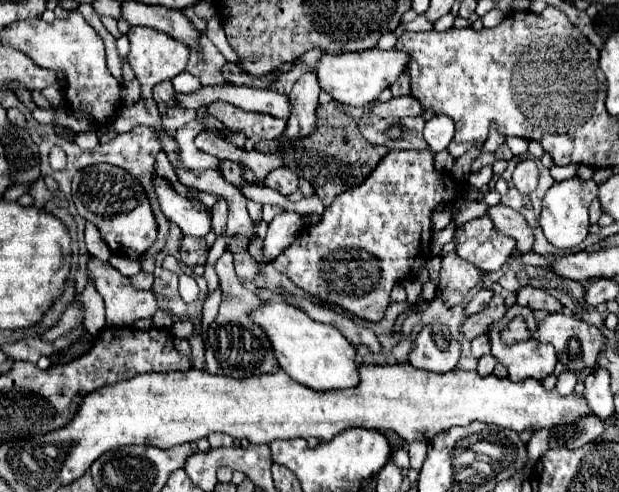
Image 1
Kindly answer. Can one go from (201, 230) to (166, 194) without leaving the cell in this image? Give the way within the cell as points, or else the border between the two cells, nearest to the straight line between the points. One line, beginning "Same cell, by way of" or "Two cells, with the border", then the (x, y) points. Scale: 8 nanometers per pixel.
Same cell, by way of (181, 212)

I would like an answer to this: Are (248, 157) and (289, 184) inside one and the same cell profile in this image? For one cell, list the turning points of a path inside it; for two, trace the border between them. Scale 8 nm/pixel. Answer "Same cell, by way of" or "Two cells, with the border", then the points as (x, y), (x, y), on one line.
Two cells, with the border (264, 185), (264, 179), (267, 177), (267, 174), (269, 174), (269, 172), (272, 172), (273, 170), (280, 169), (282, 167)

